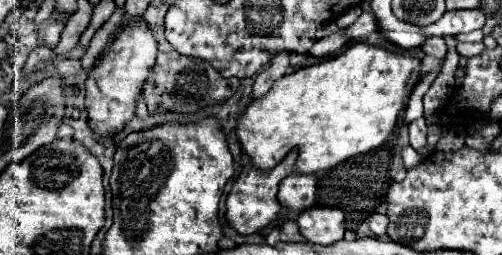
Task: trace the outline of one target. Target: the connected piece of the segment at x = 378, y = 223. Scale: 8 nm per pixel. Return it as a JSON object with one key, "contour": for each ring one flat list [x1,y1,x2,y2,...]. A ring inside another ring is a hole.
{"contour":[[374,213,372,217,368,217,368,225,370,225,370,229,372,229,374,235,386,235,388,215,384,215,384,213]]}

